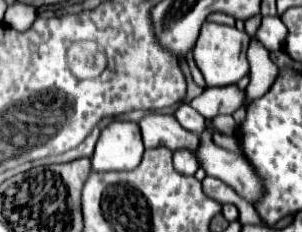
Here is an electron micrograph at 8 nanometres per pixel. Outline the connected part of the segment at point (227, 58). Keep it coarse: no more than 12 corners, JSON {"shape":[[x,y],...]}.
{"shape":[[205,21],[193,59],[207,87],[249,73],[251,37]]}

